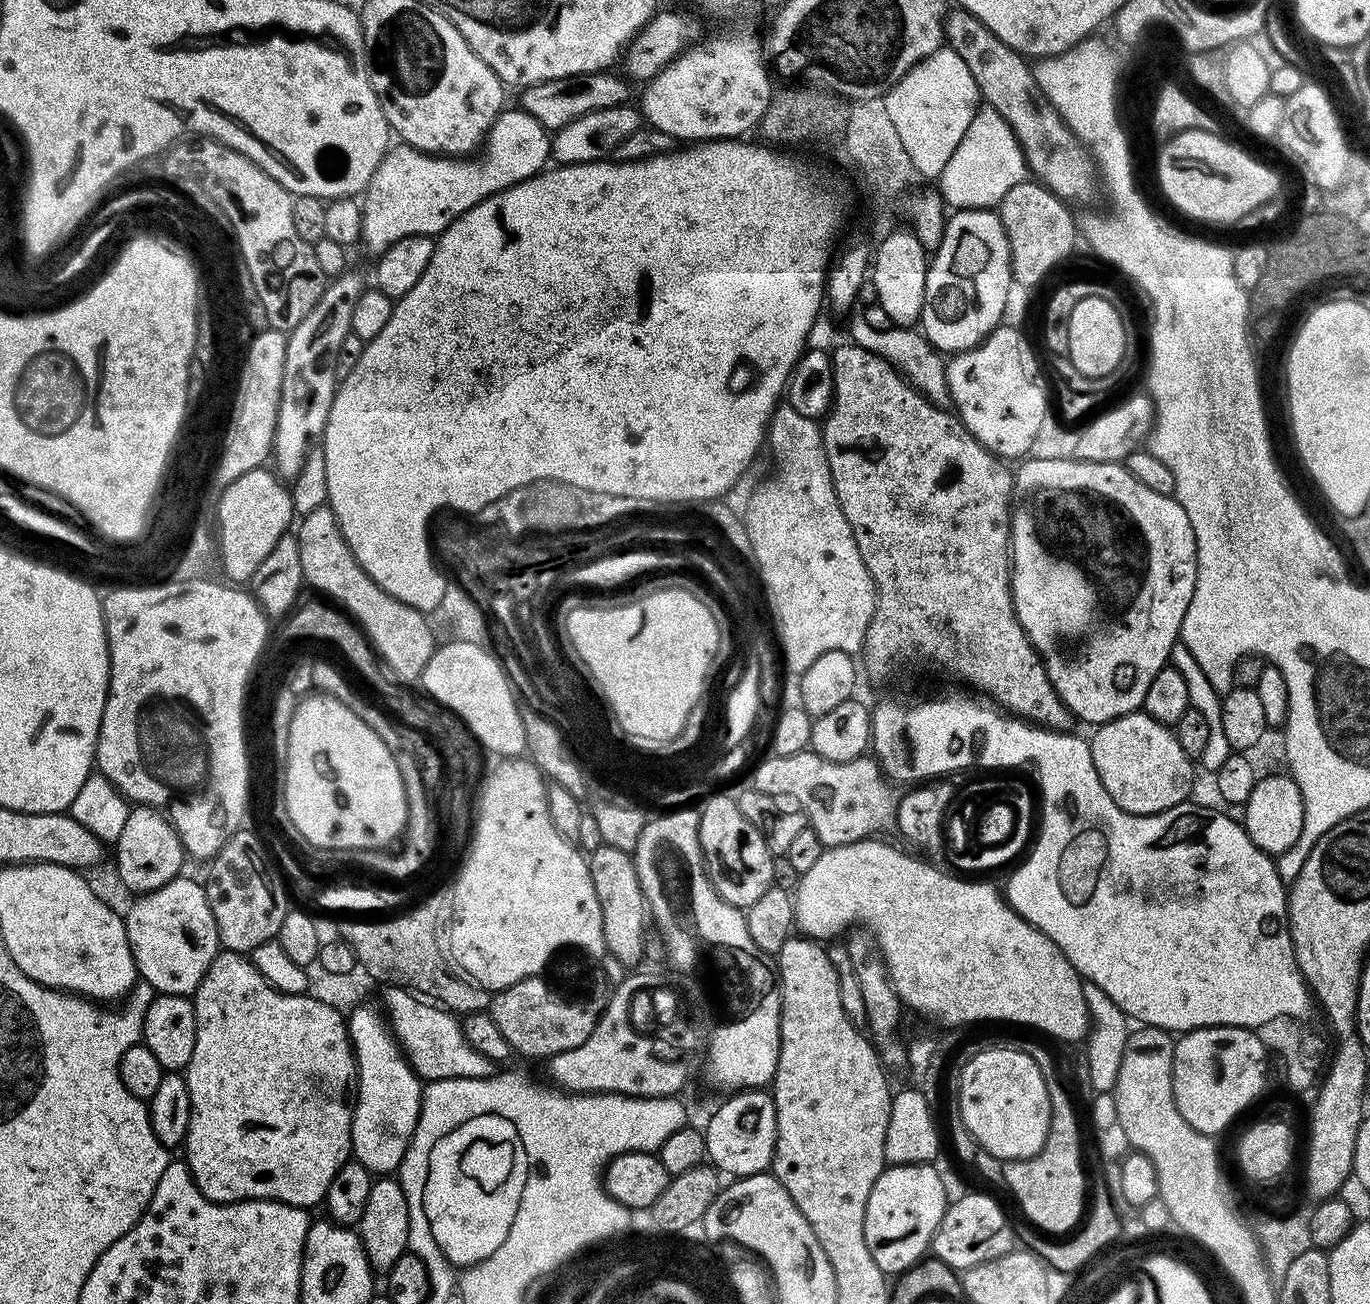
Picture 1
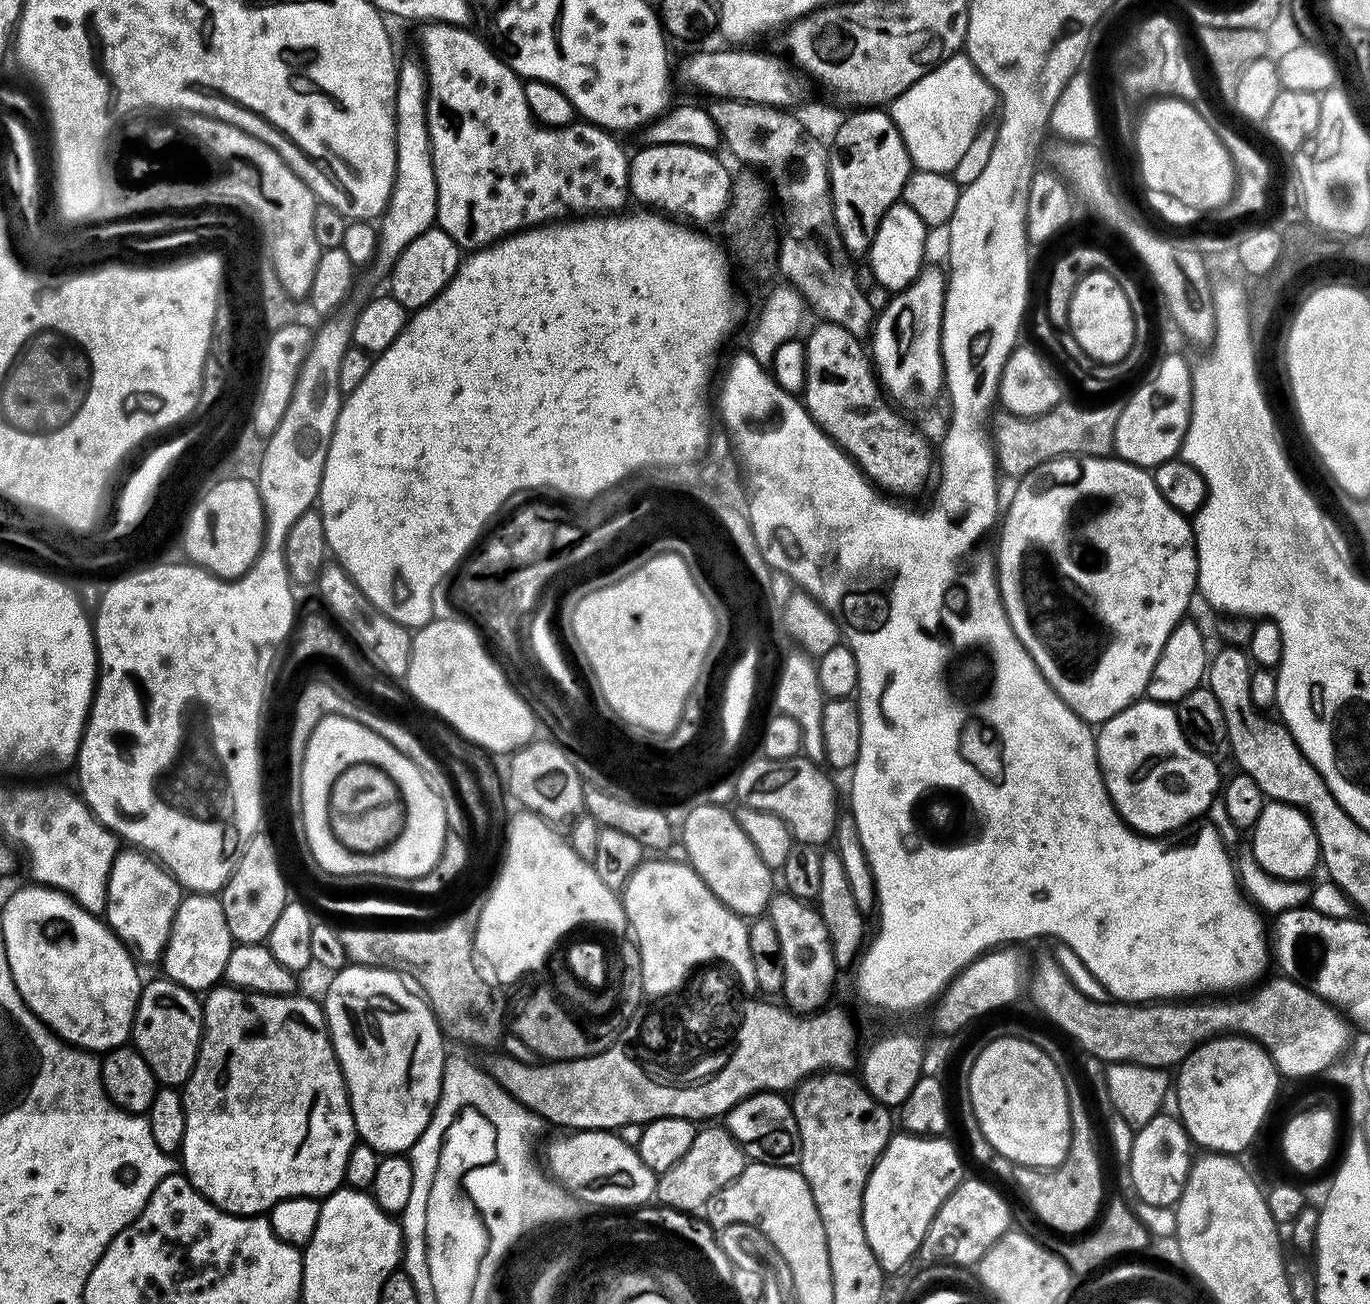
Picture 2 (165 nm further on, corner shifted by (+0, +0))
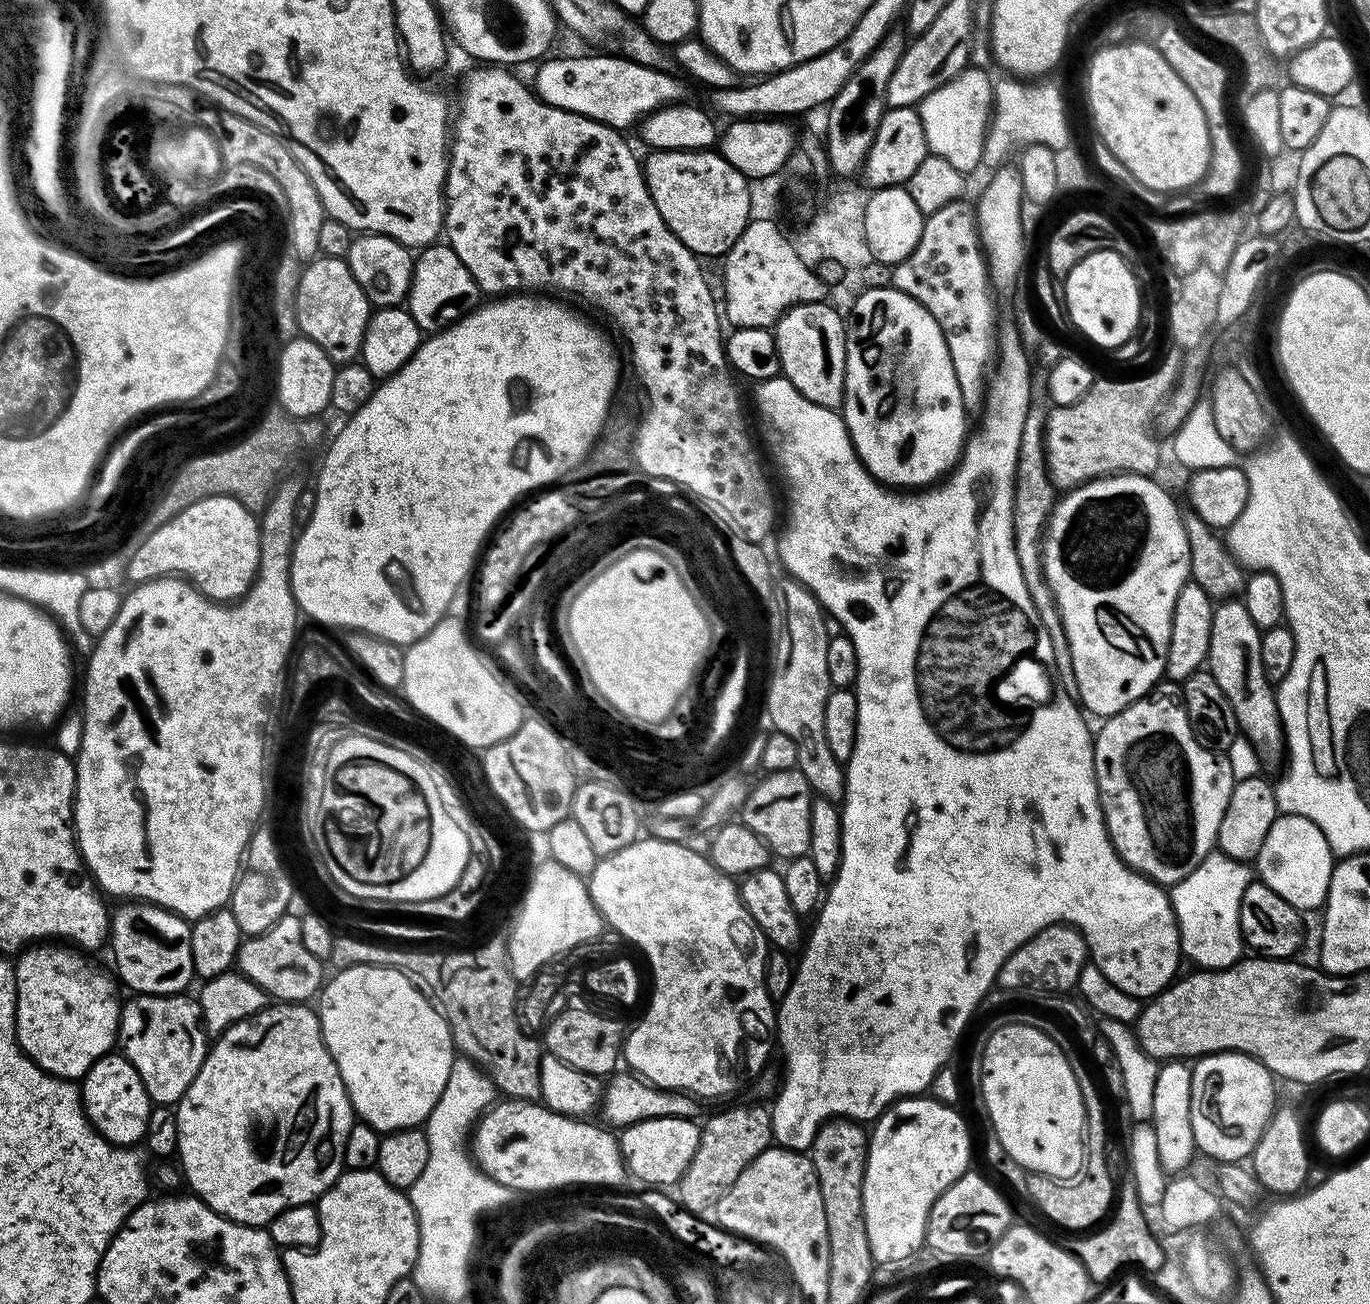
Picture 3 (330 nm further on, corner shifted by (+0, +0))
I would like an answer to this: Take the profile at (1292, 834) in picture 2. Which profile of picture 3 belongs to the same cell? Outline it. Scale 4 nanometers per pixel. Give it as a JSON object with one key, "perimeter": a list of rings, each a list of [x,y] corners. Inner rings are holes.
{"perimeter":[[[1277,815],[1262,850],[1258,850],[1254,861],[1254,872],[1259,883],[1265,884],[1278,898],[1290,902],[1290,906],[1308,914],[1311,908],[1323,909],[1328,899],[1328,887],[1334,867],[1334,853],[1328,840],[1314,822],[1305,816]]]}

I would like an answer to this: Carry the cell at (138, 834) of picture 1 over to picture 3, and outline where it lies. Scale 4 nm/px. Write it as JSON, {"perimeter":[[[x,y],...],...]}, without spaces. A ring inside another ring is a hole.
{"perimeter":[[[124,902],[119,906],[110,916],[110,949],[119,983],[125,984],[129,993],[141,996],[187,993],[188,983],[194,980],[192,924],[156,904]]]}

